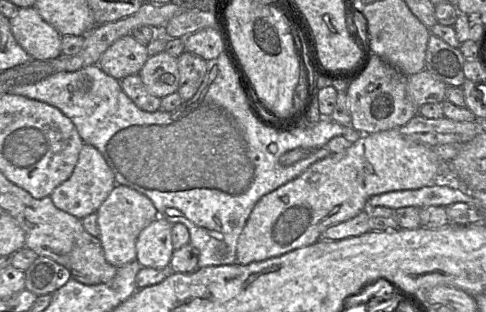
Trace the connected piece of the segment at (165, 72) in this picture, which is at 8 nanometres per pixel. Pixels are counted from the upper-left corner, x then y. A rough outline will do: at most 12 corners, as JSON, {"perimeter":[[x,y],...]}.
{"perimeter":[[149,56],[138,73],[149,94],[179,87],[178,57]]}

